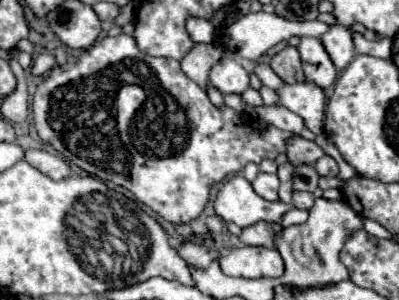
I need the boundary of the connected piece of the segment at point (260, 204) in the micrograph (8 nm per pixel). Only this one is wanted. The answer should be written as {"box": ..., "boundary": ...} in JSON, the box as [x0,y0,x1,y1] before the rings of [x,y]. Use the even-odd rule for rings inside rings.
{"box":[214,175,294,227],"boundary":[[[234,175],[226,179],[214,199],[214,211],[224,221],[232,221],[238,227],[250,227],[258,221],[280,221],[286,211],[294,209],[282,201],[260,199],[252,191],[252,185],[242,177]]]}

